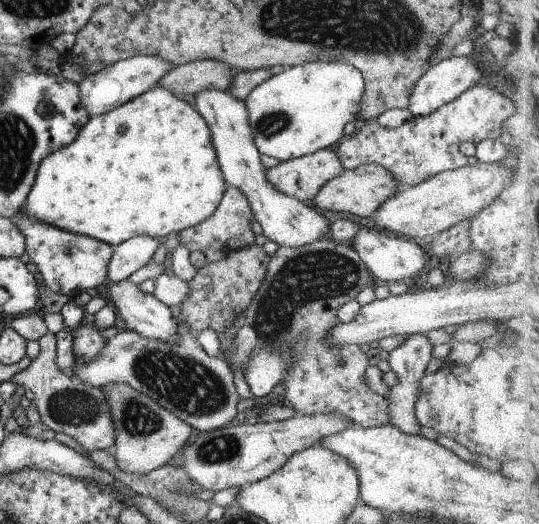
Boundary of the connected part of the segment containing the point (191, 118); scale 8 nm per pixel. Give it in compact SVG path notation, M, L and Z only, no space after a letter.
M157 85L108 112L91 116L73 143L46 155L21 212L111 247L135 236L164 240L201 223L216 210L227 186L221 170L205 120L187 102Z

